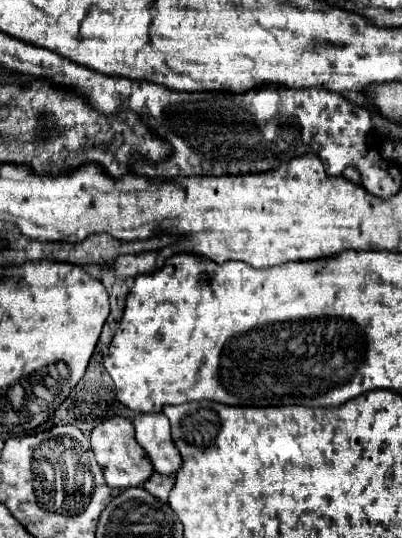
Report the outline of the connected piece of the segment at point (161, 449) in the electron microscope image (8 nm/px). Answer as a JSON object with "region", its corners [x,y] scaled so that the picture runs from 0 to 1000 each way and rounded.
{"region":[[[341,771],[331,779],[341,823],[366,838],[381,868],[400,883],[430,883],[450,868],[450,846],[425,816],[420,779],[396,771]]]}

